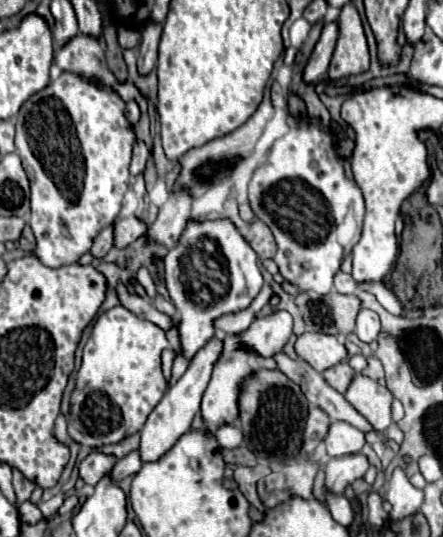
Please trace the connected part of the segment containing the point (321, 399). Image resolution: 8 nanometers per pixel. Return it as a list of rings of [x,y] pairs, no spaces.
[[[284,351],[276,353],[274,361],[276,361],[278,369],[290,381],[300,385],[306,399],[312,405],[318,405],[322,411],[326,411],[332,421],[346,421],[360,431],[372,429],[370,423],[344,399],[344,395],[340,395],[336,389],[332,389],[324,381],[324,377],[316,369],[312,369],[308,363],[304,363],[302,359],[290,359]]]

